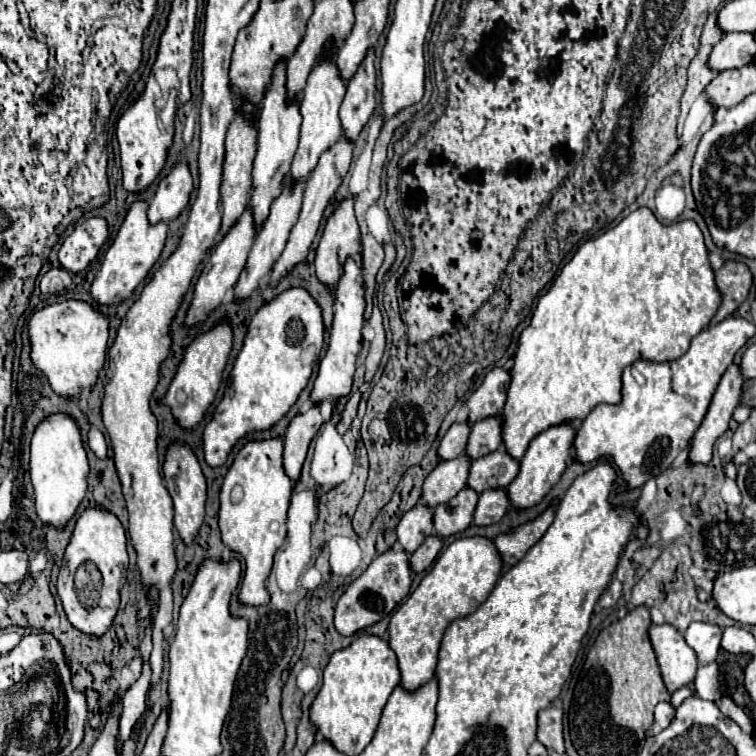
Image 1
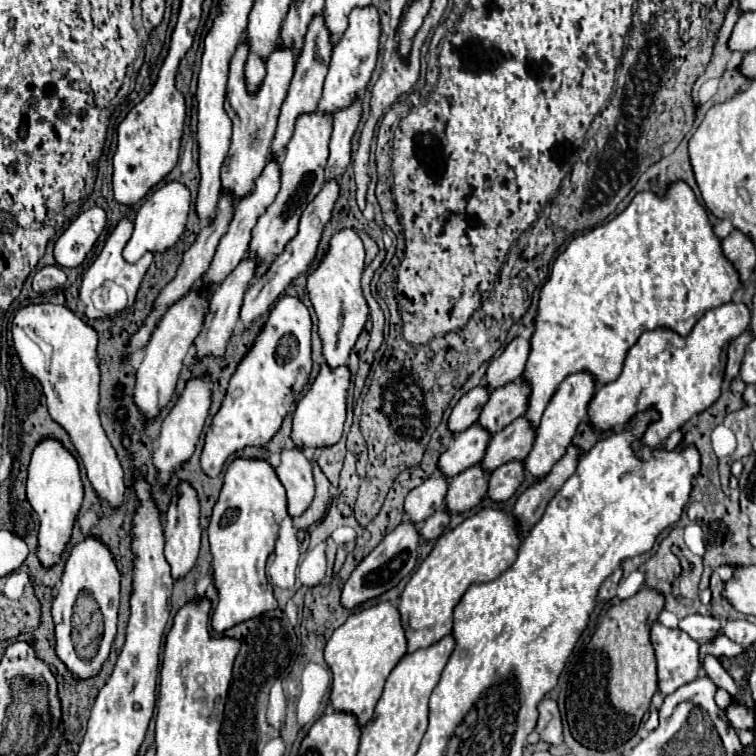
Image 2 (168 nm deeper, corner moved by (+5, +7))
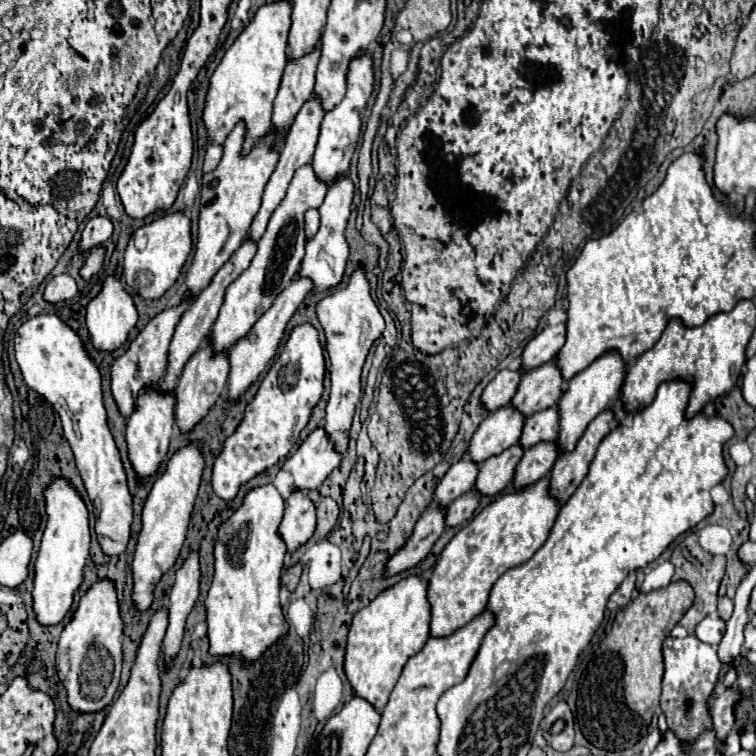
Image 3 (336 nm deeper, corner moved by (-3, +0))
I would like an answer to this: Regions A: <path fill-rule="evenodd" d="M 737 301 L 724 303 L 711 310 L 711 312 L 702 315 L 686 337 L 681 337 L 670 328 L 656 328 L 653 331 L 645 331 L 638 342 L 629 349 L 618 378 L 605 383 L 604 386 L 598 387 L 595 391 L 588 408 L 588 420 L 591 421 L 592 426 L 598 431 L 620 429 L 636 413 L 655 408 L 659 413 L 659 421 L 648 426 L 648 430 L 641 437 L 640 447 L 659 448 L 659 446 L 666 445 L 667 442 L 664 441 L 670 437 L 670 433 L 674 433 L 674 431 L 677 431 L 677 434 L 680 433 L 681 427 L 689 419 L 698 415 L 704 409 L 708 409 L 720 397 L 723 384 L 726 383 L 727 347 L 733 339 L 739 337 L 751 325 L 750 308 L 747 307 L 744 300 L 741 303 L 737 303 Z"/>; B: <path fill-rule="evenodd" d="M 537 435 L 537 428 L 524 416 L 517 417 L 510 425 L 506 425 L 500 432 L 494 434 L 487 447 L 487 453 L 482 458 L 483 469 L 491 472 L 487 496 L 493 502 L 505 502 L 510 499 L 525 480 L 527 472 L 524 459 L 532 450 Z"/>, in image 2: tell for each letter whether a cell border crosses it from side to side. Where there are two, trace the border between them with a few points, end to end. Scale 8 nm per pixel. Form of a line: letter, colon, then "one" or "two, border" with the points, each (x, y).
A: one
B: two, border (522, 462), (520, 460), (510, 460), (490, 471)

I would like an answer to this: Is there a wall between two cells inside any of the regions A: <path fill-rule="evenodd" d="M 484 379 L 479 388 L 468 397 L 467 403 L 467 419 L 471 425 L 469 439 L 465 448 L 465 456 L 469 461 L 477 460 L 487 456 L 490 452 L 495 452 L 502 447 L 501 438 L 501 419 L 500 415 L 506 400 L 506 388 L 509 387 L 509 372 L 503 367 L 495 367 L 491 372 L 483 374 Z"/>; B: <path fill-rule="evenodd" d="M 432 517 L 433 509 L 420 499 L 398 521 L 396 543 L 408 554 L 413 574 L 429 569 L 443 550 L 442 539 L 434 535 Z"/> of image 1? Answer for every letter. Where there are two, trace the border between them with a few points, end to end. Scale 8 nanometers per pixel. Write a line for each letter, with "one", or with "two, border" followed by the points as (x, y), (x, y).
A: two, border (499, 415), (491, 415), (479, 419), (471, 425)
B: two, border (433, 535), (429, 535), (408, 555)

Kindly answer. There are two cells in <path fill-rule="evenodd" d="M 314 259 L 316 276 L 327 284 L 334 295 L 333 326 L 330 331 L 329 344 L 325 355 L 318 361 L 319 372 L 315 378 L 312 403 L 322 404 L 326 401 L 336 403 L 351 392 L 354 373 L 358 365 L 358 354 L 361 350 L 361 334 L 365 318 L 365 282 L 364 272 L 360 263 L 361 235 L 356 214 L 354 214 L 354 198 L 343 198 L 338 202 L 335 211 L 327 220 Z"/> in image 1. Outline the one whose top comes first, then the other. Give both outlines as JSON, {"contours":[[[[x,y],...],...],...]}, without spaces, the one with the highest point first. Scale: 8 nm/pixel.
{"contours":[[[[352,196],[343,198],[338,202],[335,211],[327,220],[325,230],[321,236],[314,259],[316,276],[321,282],[327,284],[332,292],[335,291],[339,277],[341,277],[342,268],[347,256],[361,258],[361,235],[356,214],[354,214],[354,198]]],[[[347,256],[339,277],[334,295],[333,326],[330,331],[329,344],[325,348],[325,355],[318,361],[319,372],[315,378],[313,392],[311,392],[312,403],[322,404],[326,401],[336,403],[342,397],[347,397],[351,392],[351,384],[354,381],[354,373],[358,365],[358,354],[361,350],[361,334],[365,318],[365,282],[364,272],[360,260],[354,256]]]]}

